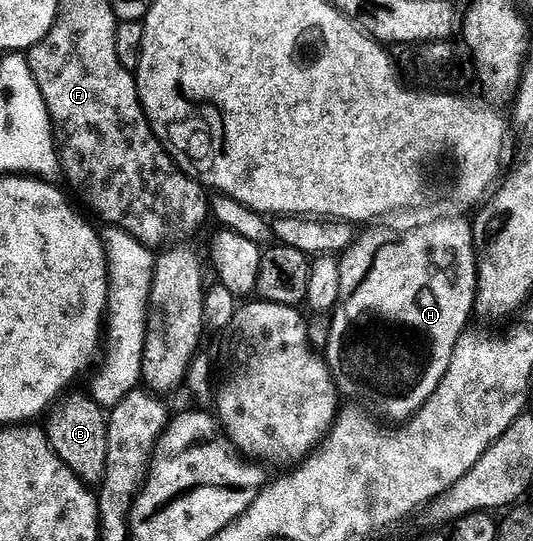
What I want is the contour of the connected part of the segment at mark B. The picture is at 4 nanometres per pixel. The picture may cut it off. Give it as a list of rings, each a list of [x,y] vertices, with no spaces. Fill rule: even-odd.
[[[74,391],[64,394],[50,408],[46,416],[47,423],[45,422],[47,439],[57,457],[61,457],[61,461],[65,461],[65,465],[69,465],[69,469],[73,469],[73,473],[77,473],[79,479],[88,485],[99,485],[106,473],[108,416],[90,394],[82,395],[81,392]]]

